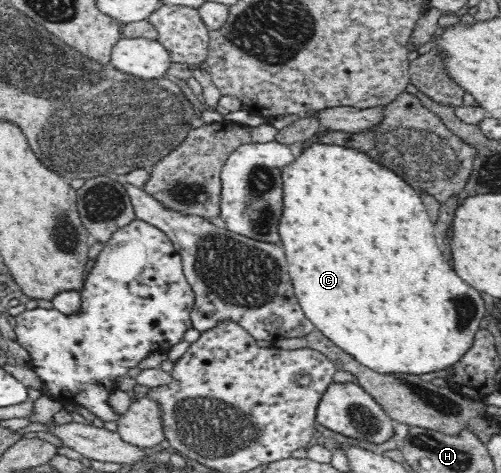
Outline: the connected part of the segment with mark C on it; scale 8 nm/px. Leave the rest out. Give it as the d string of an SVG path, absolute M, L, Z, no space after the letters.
M318 139L312 141L307 149L296 157L294 162L286 165L282 171L282 197L284 209L278 225L280 243L284 250L288 273L295 289L295 296L305 313L305 316L319 329L330 341L338 345L365 367L380 373L434 373L448 369L455 365L465 351L470 349L476 332L480 329L480 322L485 315L484 299L482 295L464 283L452 265L446 261L444 253L440 251L436 237L434 237L434 223L426 213L426 207L420 200L420 193L407 181L404 181L396 172L382 166L372 157L356 148L343 147L342 145L328 145L320 143Z

